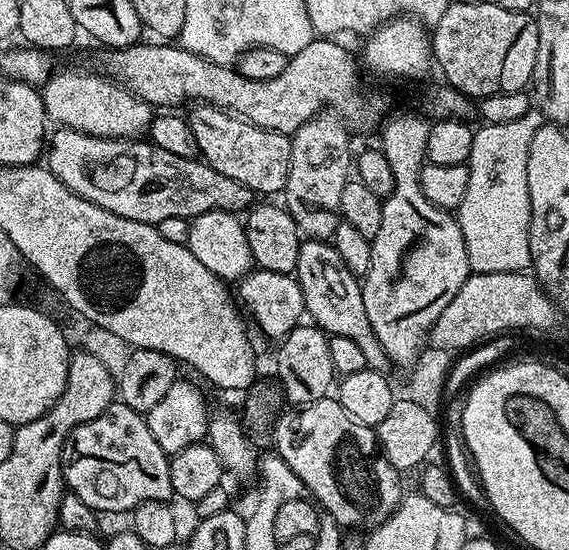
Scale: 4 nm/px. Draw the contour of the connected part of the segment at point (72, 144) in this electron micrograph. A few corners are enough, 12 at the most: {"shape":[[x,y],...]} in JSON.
{"shape":[[50,134],[46,168],[69,191],[158,227],[249,187],[147,139]]}

